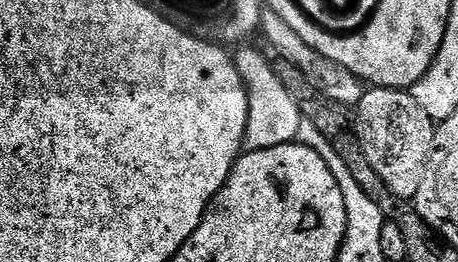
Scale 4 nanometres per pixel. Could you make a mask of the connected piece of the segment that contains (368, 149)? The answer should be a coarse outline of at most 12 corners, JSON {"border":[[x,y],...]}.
{"border":[[371,88],[353,129],[389,192],[413,200],[436,123],[403,88]]}

